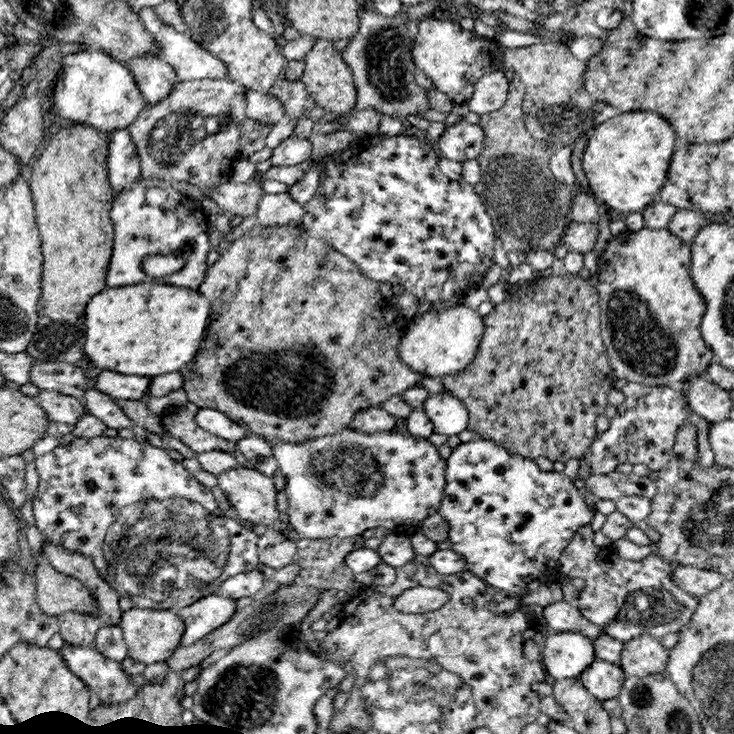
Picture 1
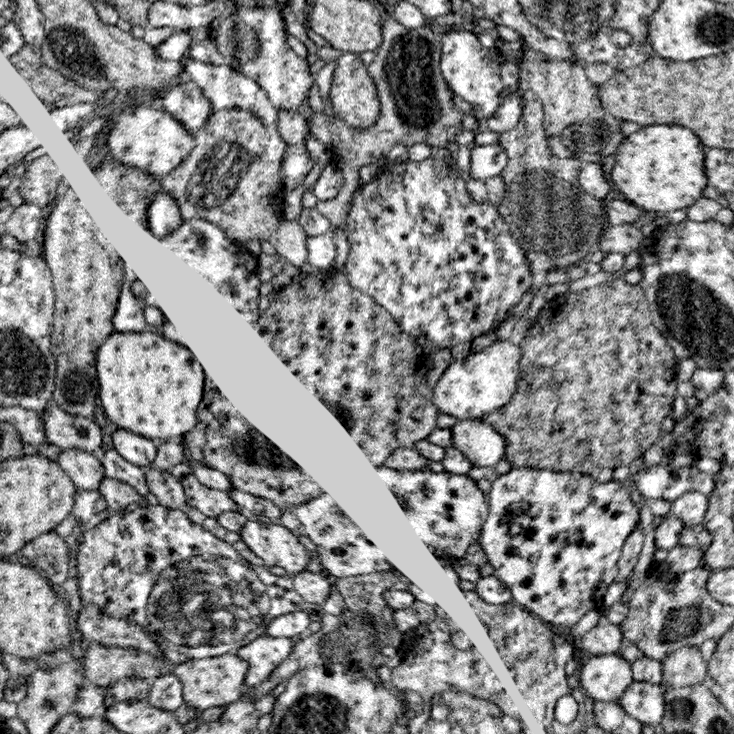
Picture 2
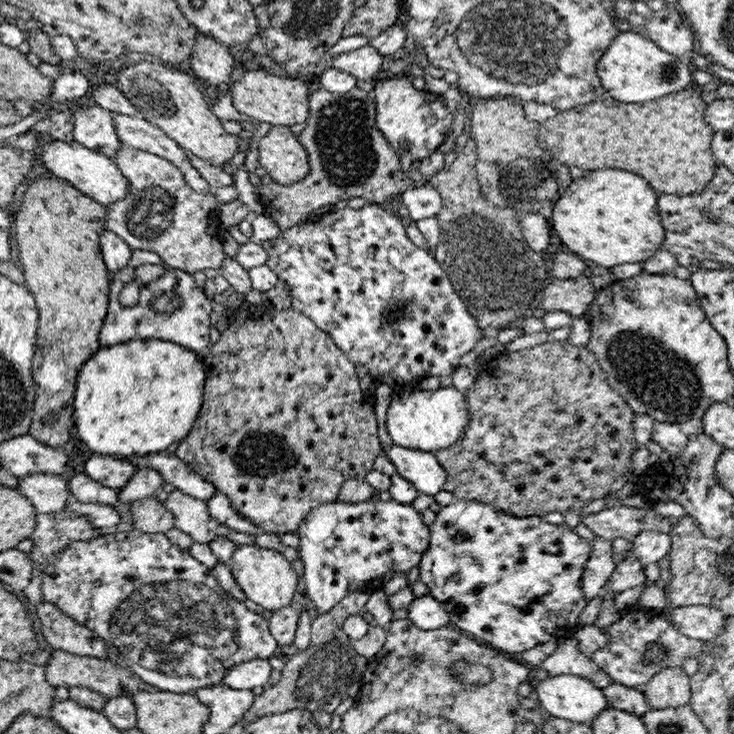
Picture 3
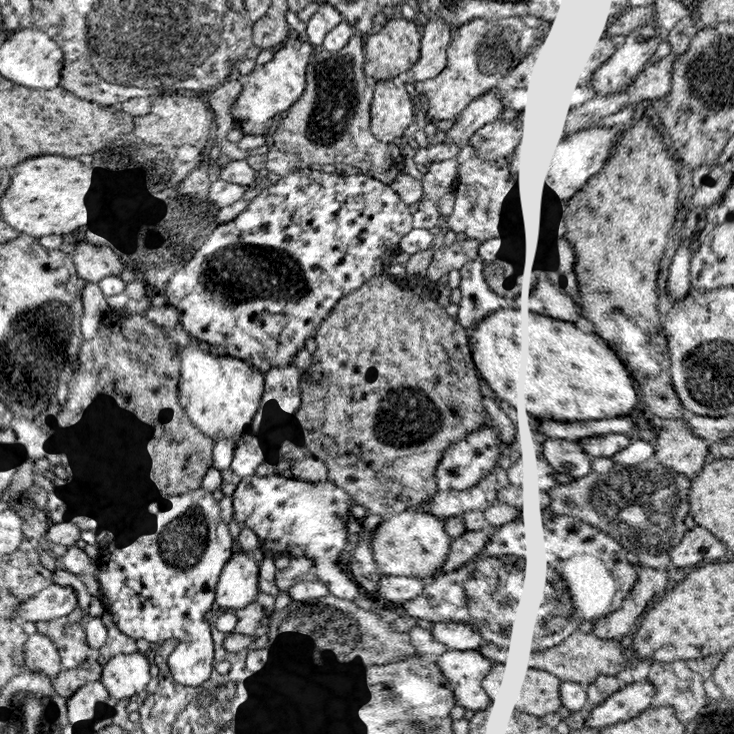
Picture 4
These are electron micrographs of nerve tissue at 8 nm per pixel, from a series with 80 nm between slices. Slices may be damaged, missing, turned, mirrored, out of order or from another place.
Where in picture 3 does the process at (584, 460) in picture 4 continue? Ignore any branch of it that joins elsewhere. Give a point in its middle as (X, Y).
(144, 482)

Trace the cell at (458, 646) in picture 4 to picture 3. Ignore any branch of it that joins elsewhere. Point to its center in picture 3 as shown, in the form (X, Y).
(245, 677)

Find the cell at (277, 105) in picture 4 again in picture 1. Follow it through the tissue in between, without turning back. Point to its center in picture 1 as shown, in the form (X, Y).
(454, 59)

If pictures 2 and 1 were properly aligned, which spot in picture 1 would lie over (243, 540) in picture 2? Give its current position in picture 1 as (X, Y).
(223, 488)

